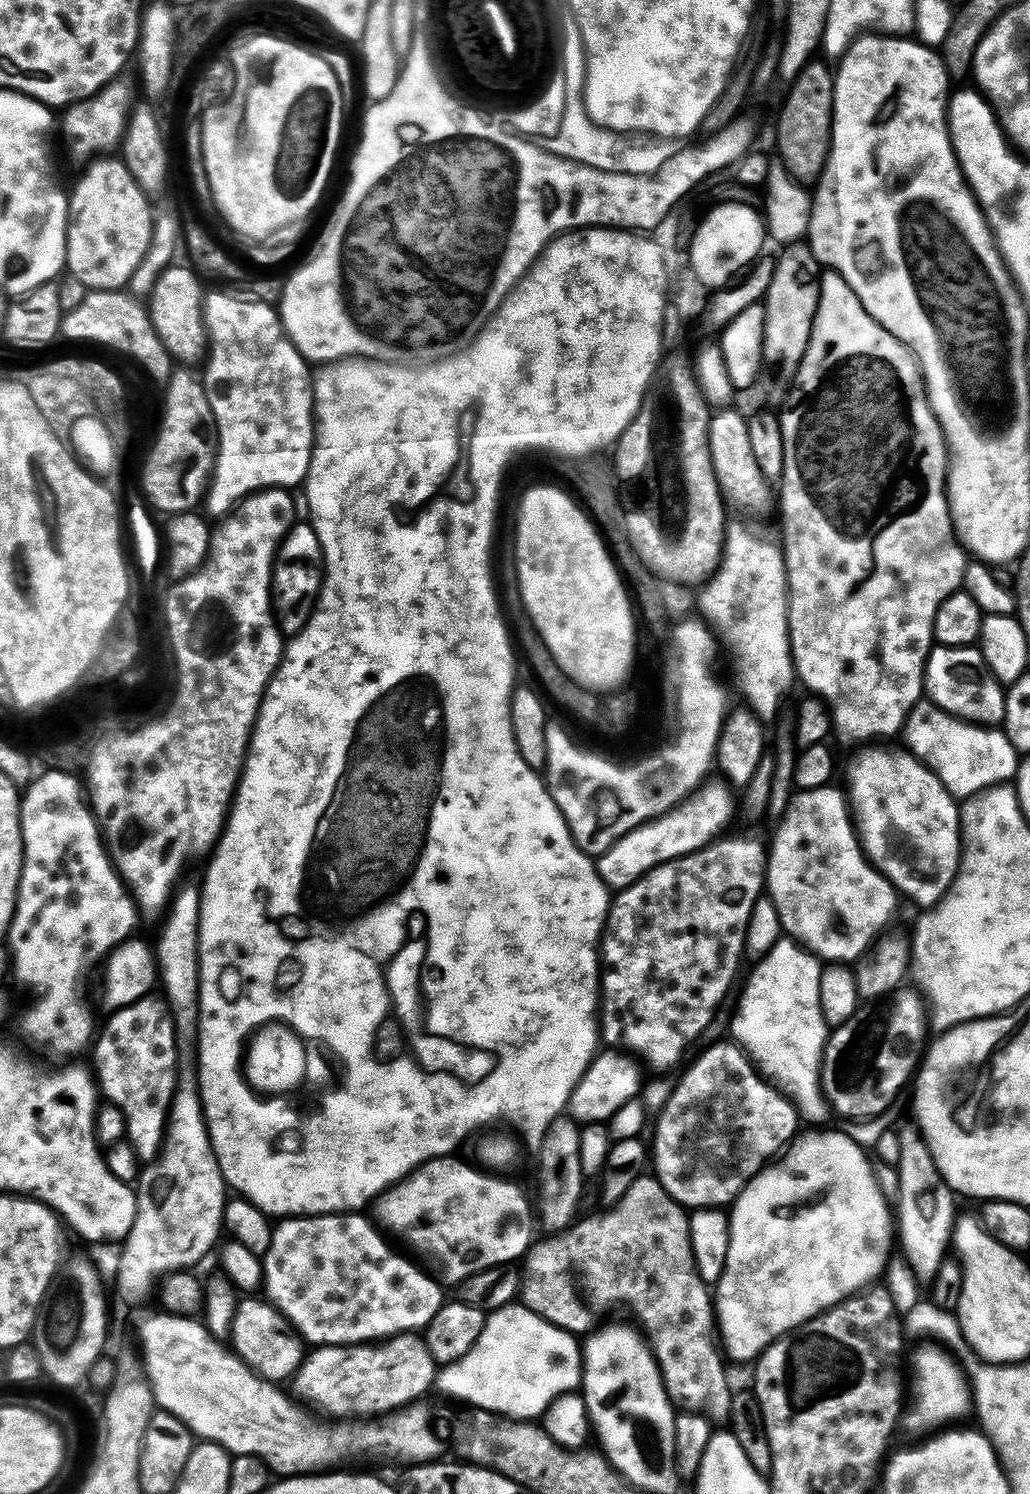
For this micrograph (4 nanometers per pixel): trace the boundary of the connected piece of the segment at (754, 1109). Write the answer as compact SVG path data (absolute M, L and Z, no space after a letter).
M716 1042L705 1048L705 1052L689 1066L680 1085L677 1083L673 1087L668 1104L658 1113L656 1149L652 1152L655 1179L685 1210L724 1210L735 1204L750 1179L749 1173L744 1173L744 1160L748 1164L758 1163L764 1152L756 1147L764 1143L782 1143L788 1132L795 1130L796 1124L792 1119L798 1116L797 1109L771 1083L762 1079L755 1063L739 1044Z

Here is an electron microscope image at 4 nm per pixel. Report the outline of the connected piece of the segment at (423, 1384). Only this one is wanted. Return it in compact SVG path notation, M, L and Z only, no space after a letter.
M405 1334L370 1344L317 1347L303 1357L295 1373L295 1395L300 1395L305 1405L321 1408L328 1418L380 1418L415 1404L424 1398L428 1388L430 1392L438 1375L436 1360L420 1338Z

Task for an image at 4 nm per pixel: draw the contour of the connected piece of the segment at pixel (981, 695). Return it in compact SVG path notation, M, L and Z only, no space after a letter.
M933 647L924 665L924 692L927 699L943 712L965 722L975 722L980 726L995 725L995 720L997 723L1004 715L1006 692L995 679L988 678L983 684L985 673L976 669L981 664L982 652L979 647Z

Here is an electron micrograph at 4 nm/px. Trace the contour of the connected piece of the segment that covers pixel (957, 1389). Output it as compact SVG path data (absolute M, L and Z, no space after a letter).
M924 1342L920 1349L912 1356L912 1372L916 1375L916 1385L911 1385L910 1392L916 1395L912 1409L907 1409L902 1420L905 1428L912 1436L920 1436L923 1432L935 1433L937 1430L947 1429L955 1420L960 1420L964 1415L969 1415L974 1401L970 1391L969 1381L965 1373L936 1345L936 1342Z

